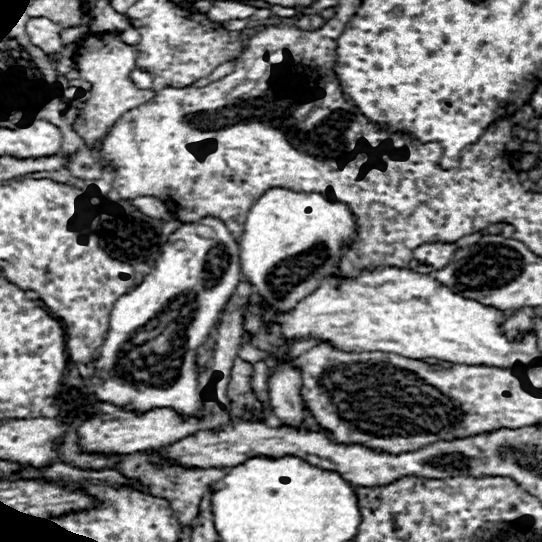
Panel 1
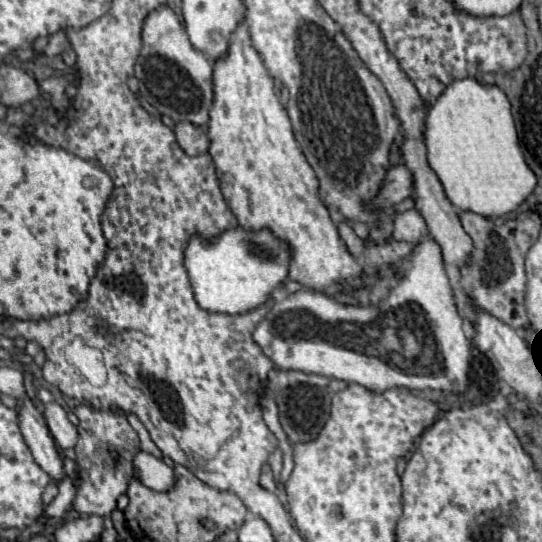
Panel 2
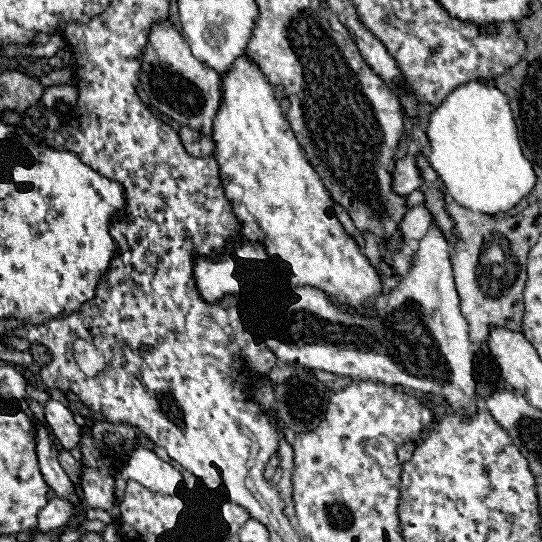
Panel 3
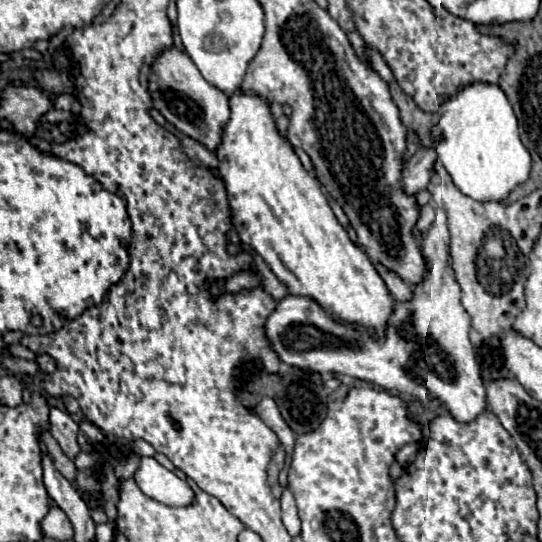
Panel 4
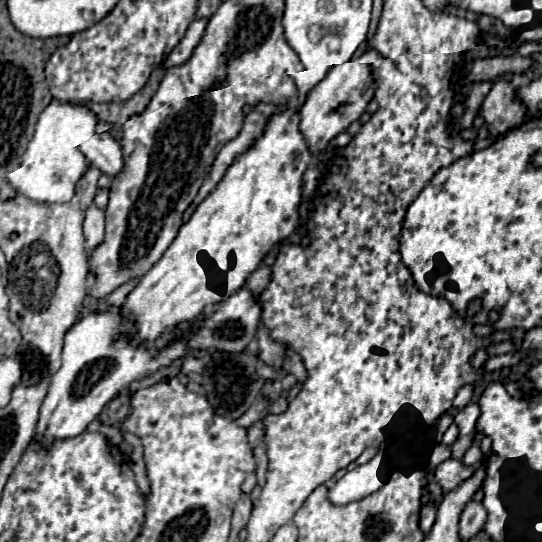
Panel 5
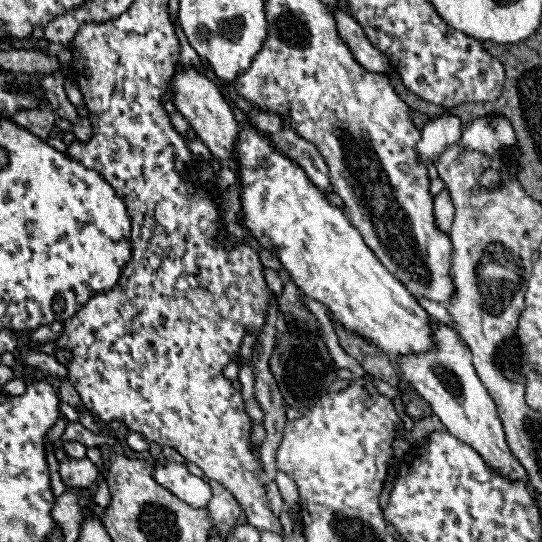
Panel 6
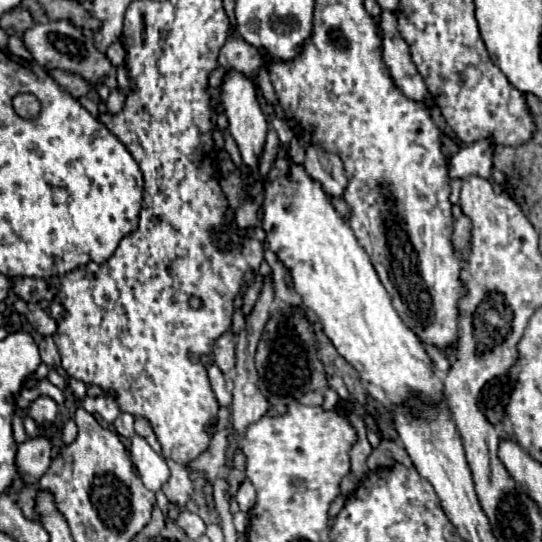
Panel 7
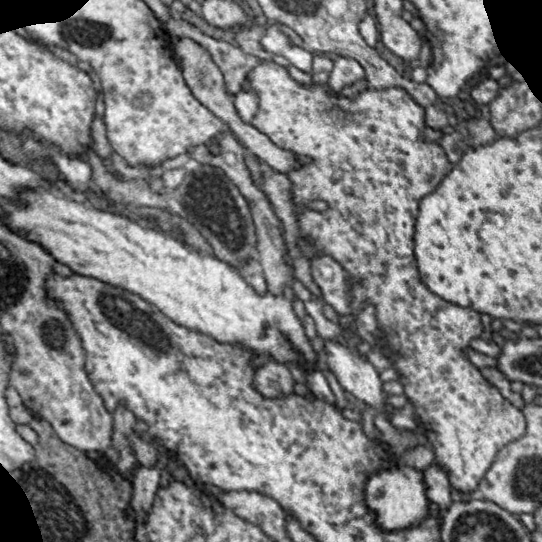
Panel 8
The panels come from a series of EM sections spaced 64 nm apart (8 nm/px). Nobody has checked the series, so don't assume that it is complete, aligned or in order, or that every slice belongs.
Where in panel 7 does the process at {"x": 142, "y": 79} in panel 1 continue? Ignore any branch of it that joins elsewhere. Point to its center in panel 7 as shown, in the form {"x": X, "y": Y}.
{"x": 148, "y": 463}

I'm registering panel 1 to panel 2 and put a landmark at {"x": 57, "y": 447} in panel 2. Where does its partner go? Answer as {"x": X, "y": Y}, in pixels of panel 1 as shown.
{"x": 212, "y": 0}

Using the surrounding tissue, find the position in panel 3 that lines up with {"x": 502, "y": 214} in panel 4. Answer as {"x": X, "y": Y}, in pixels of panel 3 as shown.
{"x": 502, "y": 222}

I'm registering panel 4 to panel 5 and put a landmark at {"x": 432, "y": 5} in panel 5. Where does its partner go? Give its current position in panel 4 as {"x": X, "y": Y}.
{"x": 117, "y": 15}

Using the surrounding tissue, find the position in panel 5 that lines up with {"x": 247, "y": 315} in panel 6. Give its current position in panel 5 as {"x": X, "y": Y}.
{"x": 286, "y": 317}

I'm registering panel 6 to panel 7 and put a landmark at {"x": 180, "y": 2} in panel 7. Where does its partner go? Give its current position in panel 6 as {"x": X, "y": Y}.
{"x": 128, "y": 26}

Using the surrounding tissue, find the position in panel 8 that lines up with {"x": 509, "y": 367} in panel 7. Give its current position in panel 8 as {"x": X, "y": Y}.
{"x": 16, "y": 305}

